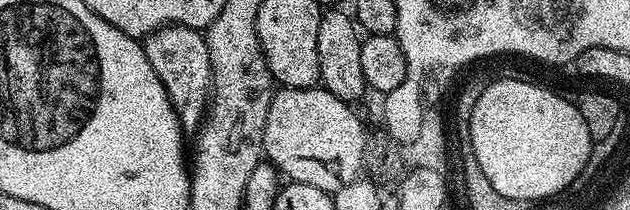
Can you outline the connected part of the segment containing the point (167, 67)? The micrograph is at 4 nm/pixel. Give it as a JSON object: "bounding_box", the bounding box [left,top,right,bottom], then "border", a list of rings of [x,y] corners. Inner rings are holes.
{"bounding_box":[143,26,213,131],"border":[[[160,26],[154,34],[143,39],[143,45],[147,60],[151,60],[151,68],[155,68],[155,76],[159,76],[181,122],[182,131],[196,131],[205,120],[213,92],[211,56],[207,52],[204,33],[186,26]]]}

